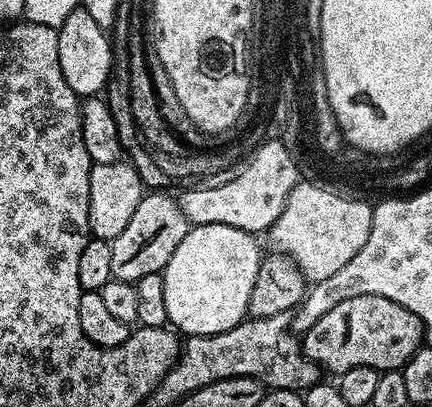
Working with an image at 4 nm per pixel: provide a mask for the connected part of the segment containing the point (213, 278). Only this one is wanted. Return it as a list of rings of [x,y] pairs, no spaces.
[[[199,225],[190,226],[187,237],[179,241],[179,249],[171,253],[171,261],[167,261],[161,276],[169,323],[182,336],[227,333],[227,329],[235,329],[235,325],[239,325],[246,318],[251,289],[255,289],[255,277],[263,258],[263,250],[261,251],[260,245],[253,239],[256,238],[250,232],[235,229],[231,225]]]

